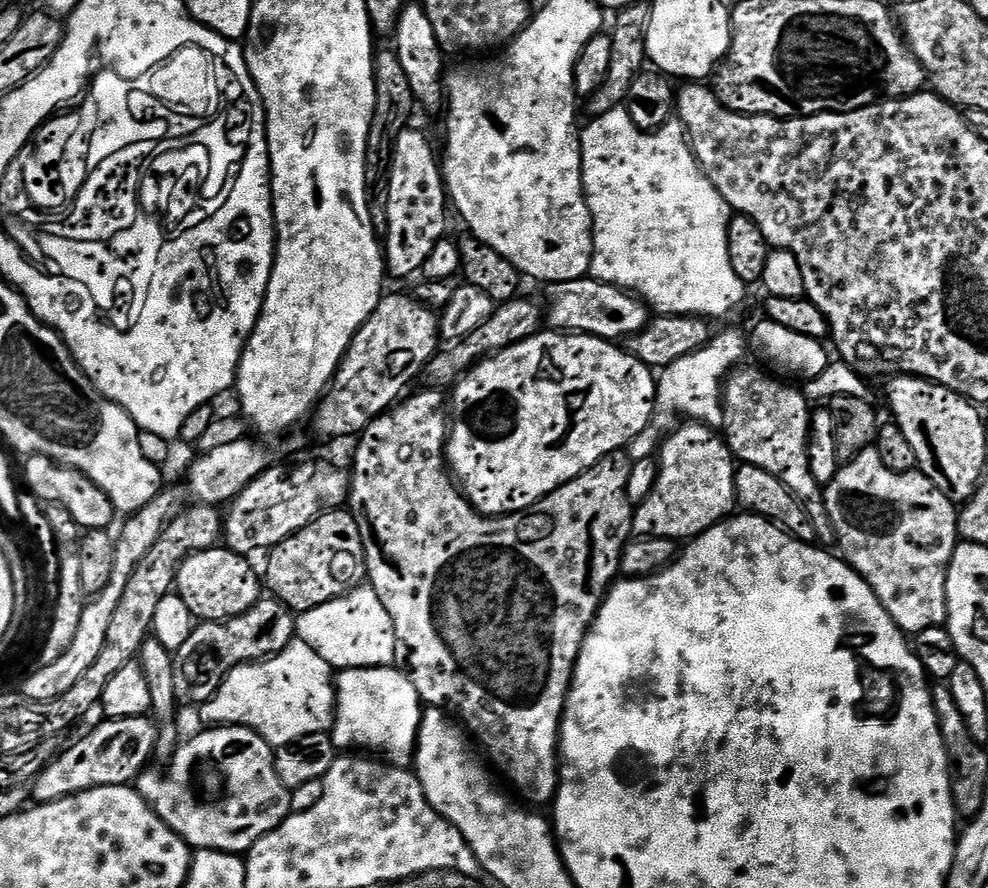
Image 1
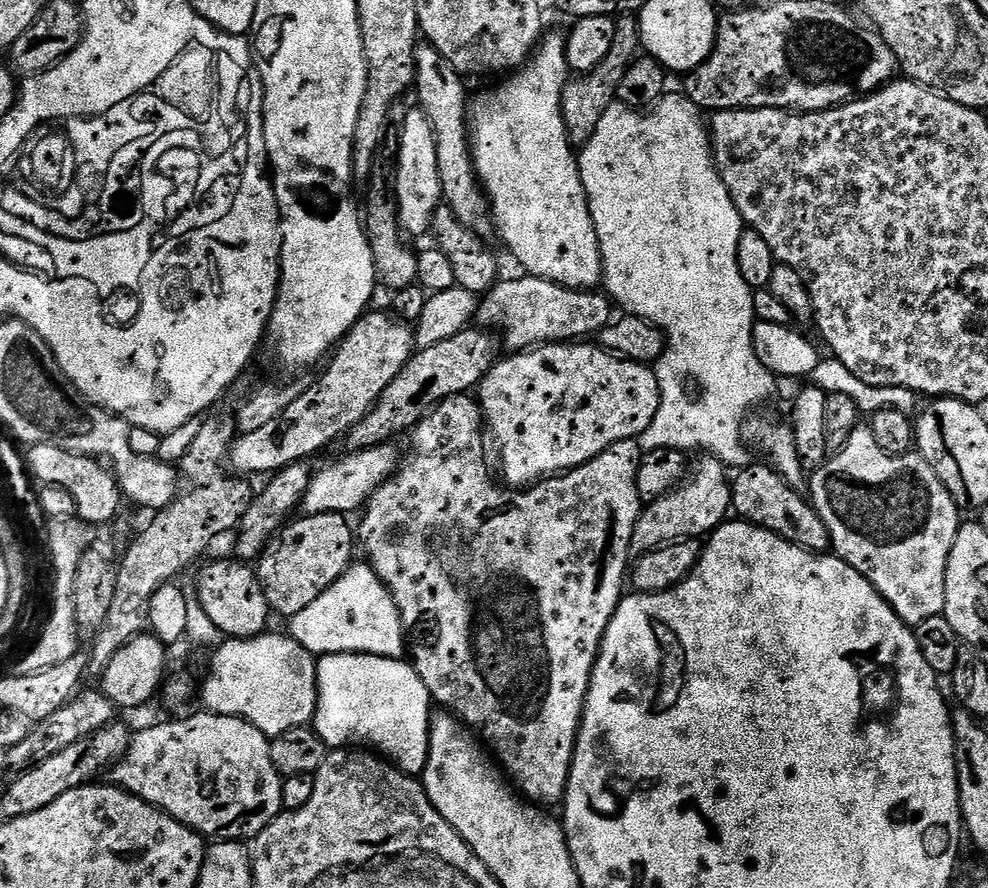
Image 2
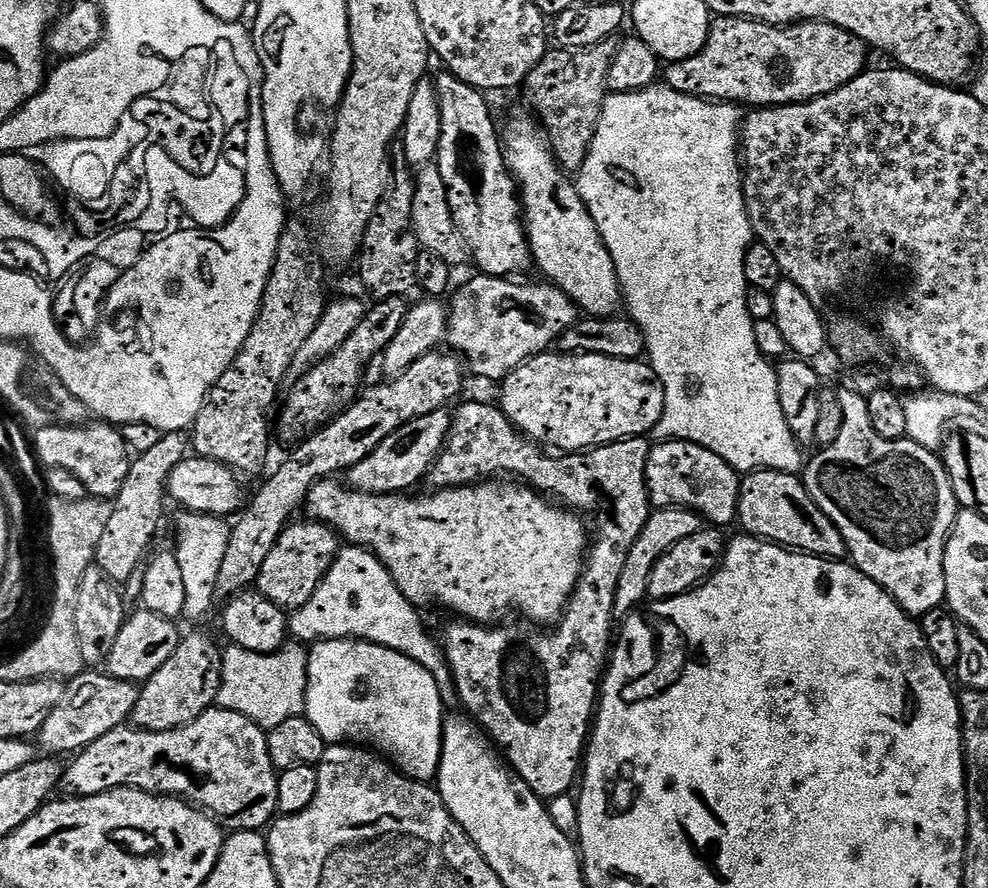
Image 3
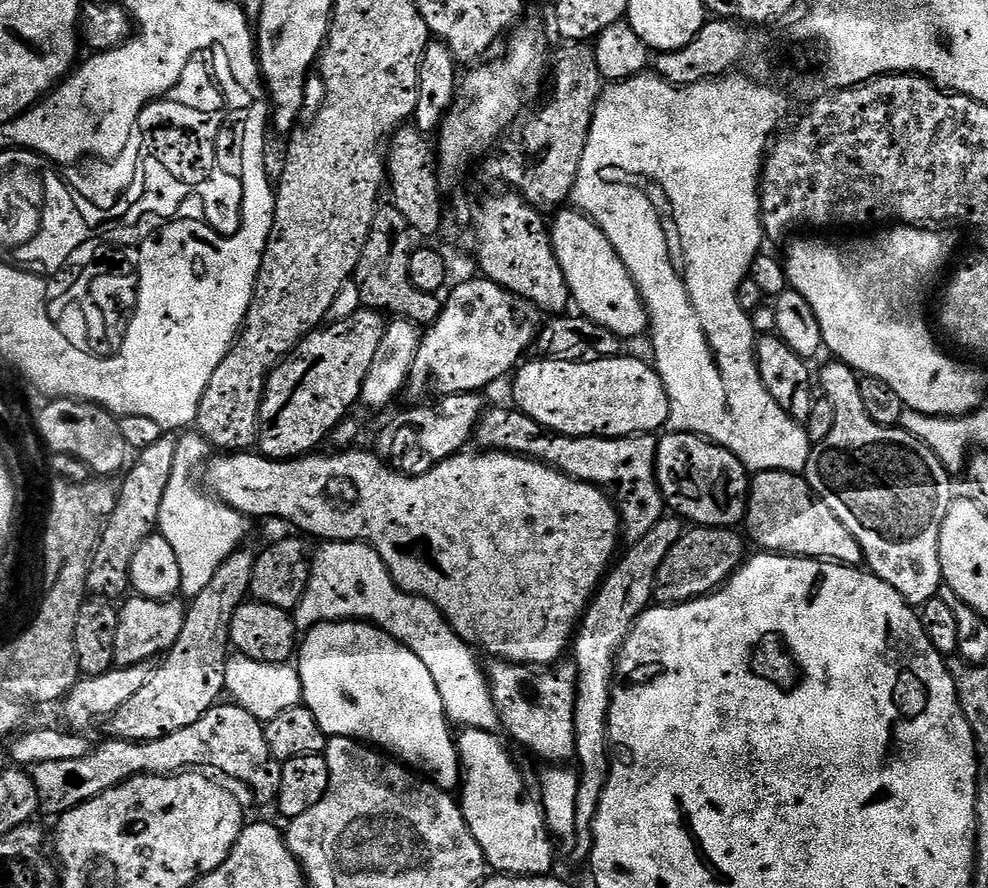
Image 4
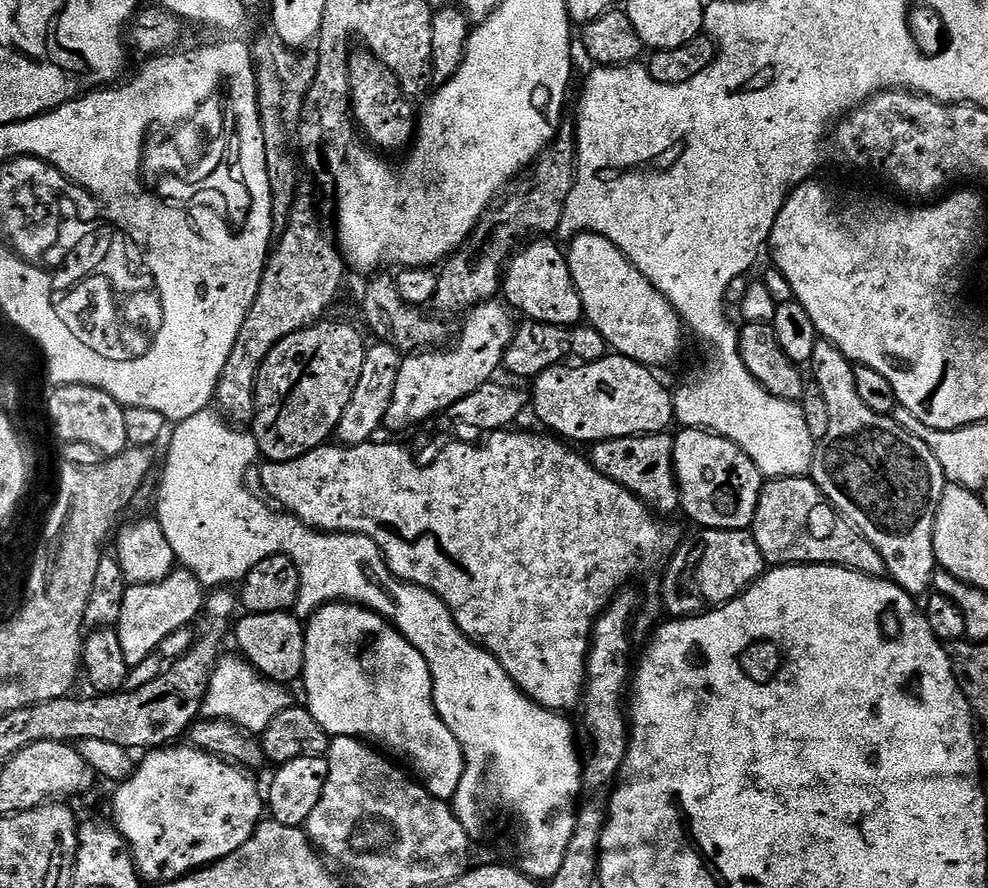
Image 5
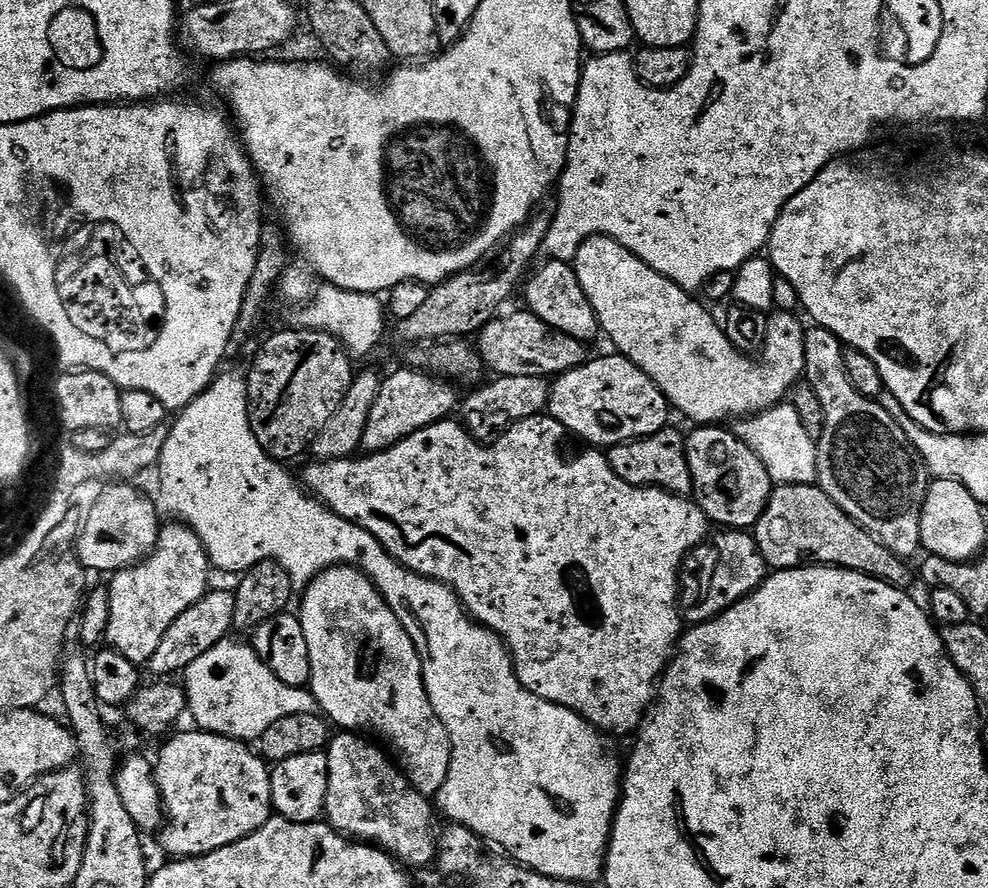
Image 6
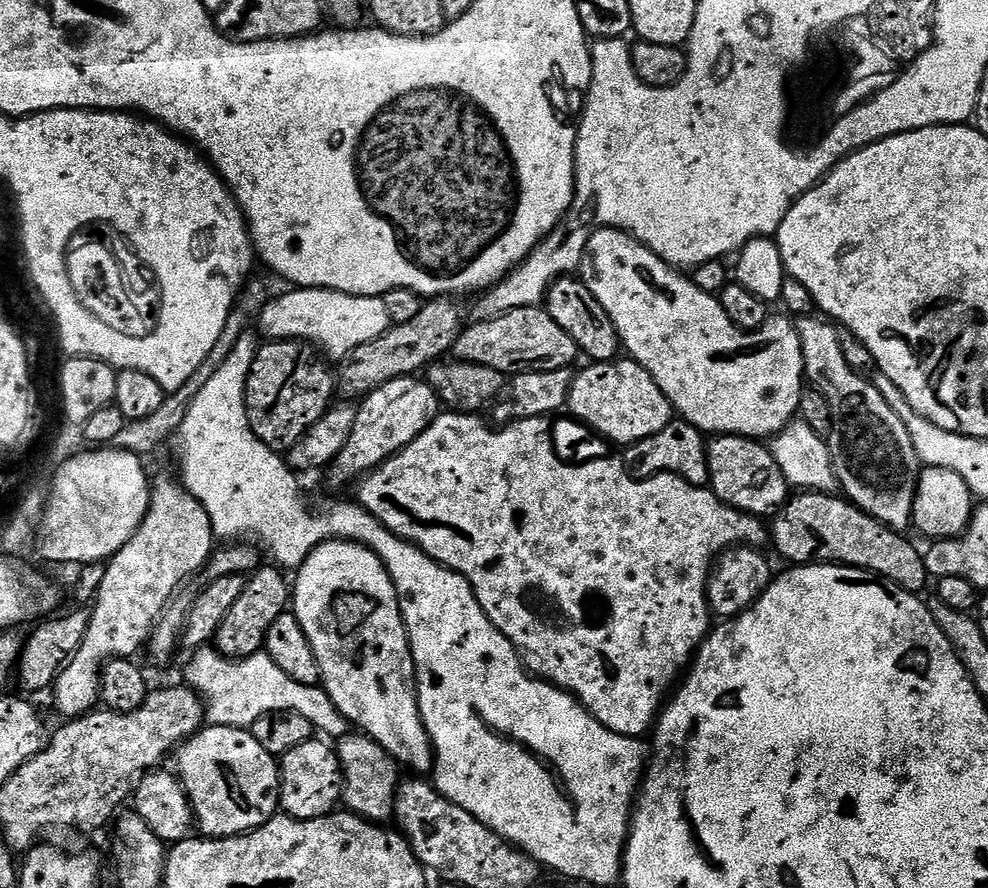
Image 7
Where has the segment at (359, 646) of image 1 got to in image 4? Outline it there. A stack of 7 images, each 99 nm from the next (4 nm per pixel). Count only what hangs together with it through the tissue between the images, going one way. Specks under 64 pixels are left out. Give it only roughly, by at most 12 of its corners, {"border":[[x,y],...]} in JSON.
{"border":[[367,542],[319,545],[296,627],[362,620],[418,654],[461,729],[497,727],[469,641]]}

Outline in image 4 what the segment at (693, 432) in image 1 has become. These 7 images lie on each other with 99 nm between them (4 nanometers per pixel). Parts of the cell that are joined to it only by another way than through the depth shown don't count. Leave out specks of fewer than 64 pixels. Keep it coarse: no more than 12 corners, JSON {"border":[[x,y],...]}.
{"border":[[665,518],[605,575],[574,636],[576,856],[610,763],[616,662],[685,531]]}

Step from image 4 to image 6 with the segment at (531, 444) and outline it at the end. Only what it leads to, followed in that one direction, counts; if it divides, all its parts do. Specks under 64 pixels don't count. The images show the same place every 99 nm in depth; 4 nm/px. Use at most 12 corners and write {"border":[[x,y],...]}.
{"border":[[673,426],[614,444],[614,474],[691,497],[685,433]]}

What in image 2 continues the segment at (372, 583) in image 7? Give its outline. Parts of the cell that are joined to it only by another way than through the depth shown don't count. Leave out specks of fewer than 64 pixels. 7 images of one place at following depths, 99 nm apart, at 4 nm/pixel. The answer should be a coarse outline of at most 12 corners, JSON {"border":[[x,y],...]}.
{"border":[[321,656],[314,727],[415,777],[434,701],[407,659]]}

